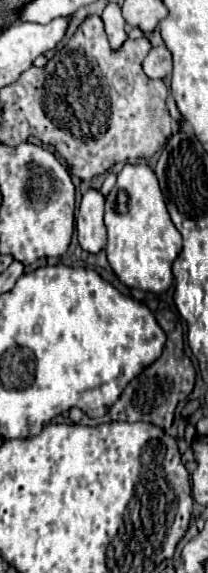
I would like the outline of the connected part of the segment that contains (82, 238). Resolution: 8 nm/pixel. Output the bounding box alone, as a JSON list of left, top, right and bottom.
[77,189,107,253]

